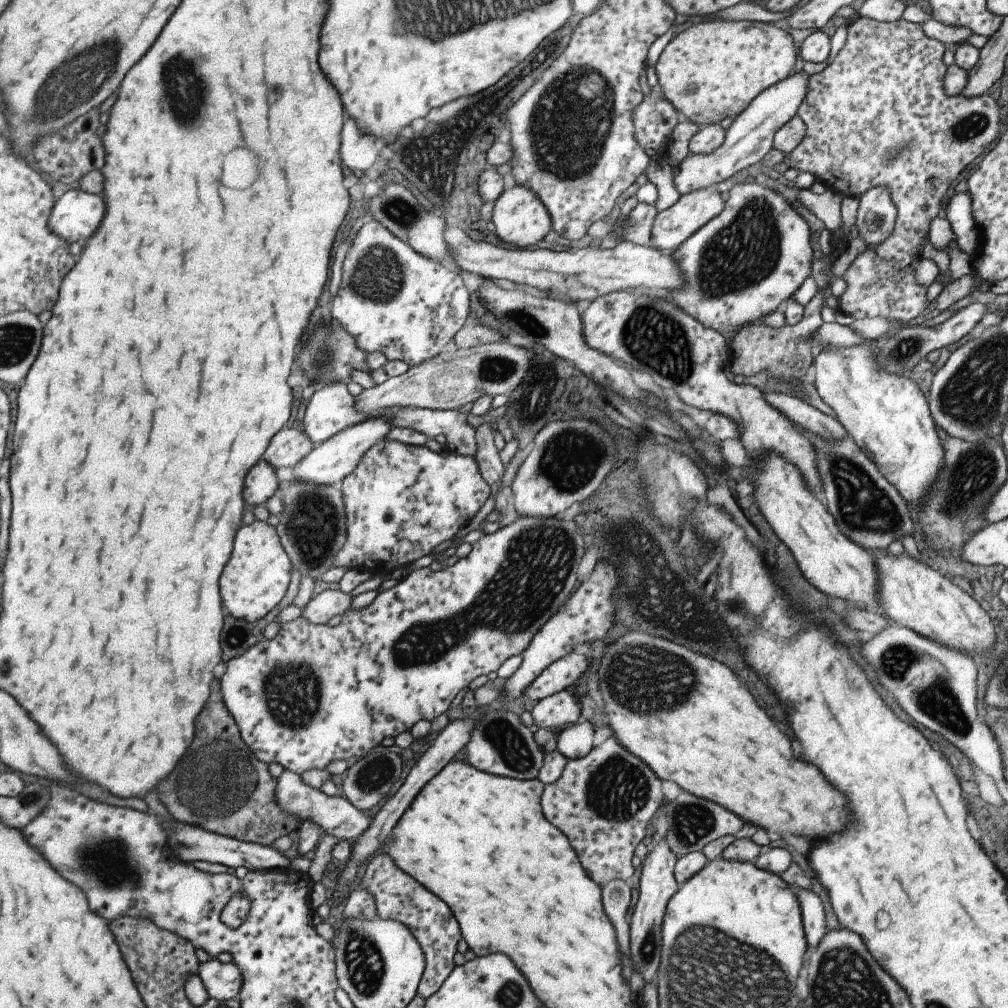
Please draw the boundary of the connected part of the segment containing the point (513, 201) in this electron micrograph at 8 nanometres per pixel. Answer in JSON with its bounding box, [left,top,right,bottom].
[490,185,551,249]

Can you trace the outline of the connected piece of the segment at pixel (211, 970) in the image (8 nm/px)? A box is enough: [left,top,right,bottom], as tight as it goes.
[196,955,242,1001]

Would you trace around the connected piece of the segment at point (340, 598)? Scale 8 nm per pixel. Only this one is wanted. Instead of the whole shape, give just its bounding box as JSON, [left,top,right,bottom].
[300,587,350,625]

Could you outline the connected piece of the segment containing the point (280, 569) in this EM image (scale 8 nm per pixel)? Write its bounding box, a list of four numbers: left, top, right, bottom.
[219,520,291,623]

